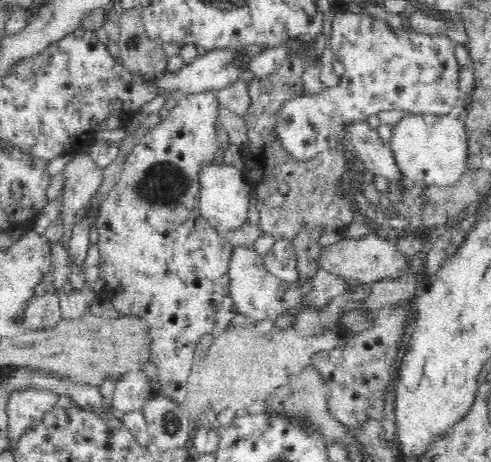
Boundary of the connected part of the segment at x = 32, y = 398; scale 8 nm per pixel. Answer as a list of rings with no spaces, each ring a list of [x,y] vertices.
[[[37,390],[11,393],[7,404],[9,437],[17,440],[22,437],[27,427],[38,424],[56,407],[57,398],[52,393]]]

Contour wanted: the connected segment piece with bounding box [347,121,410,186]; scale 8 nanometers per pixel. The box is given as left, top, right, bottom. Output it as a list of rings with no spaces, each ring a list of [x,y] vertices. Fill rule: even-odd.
[[[367,121],[351,124],[347,137],[354,145],[360,162],[373,176],[384,176],[386,180],[397,186],[402,180],[410,184],[398,166],[391,141],[384,140],[378,130],[372,128]]]

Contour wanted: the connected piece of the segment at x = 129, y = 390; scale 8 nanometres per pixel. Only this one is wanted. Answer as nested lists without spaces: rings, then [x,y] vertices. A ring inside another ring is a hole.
[[[144,370],[127,371],[116,377],[113,405],[120,413],[140,410],[156,393],[150,385],[150,376]]]

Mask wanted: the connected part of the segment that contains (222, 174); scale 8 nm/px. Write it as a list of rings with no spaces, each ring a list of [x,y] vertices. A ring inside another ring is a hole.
[[[214,157],[208,162],[202,162],[198,168],[199,211],[207,220],[209,230],[222,235],[240,227],[246,221],[249,191],[253,189],[253,185],[243,170],[238,170],[224,161],[218,164],[213,159]]]

